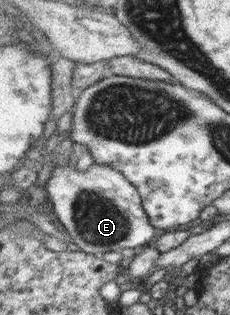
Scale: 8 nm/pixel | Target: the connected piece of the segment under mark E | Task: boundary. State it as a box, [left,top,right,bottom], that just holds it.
[46,163,156,255]

